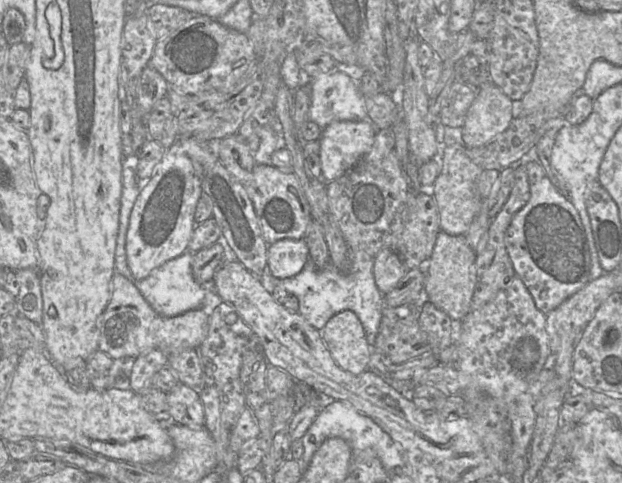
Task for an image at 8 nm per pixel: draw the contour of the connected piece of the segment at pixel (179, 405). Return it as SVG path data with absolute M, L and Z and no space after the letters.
M178 382L167 392L171 420L191 429L205 427L204 407L196 389Z

